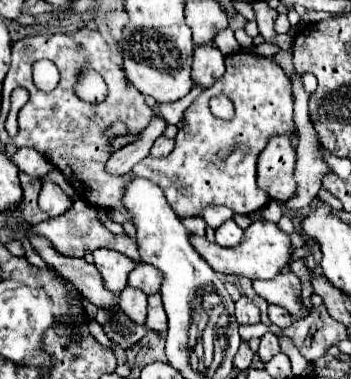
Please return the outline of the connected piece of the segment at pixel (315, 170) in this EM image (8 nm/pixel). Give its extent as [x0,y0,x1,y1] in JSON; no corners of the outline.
[286,72,330,208]

